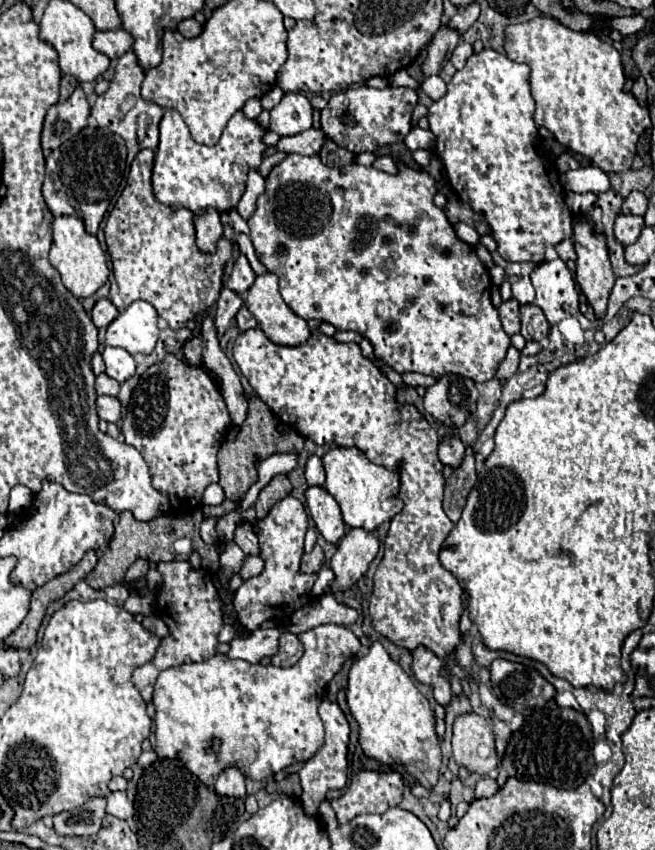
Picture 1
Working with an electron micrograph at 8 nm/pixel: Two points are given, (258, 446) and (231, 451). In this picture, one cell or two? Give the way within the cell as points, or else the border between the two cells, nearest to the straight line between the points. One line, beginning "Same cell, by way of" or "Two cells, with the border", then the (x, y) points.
Same cell, by way of (244, 447)

